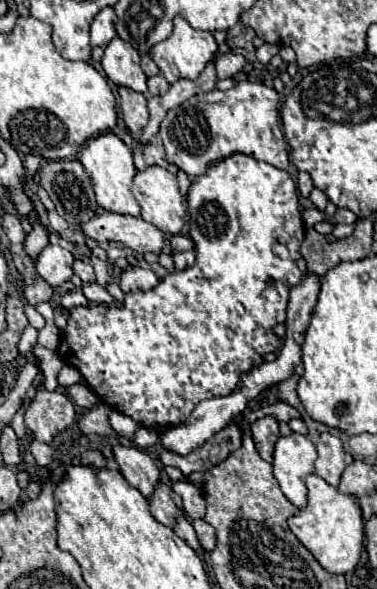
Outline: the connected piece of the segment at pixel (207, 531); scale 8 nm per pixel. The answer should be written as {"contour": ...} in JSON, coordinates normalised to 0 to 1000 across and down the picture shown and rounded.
{"contour":[[[538,881],[512,885],[512,895],[517,895],[523,915],[528,915],[528,922],[533,922],[538,935],[549,935],[549,939],[554,939],[554,935],[570,929],[570,902],[565,902],[565,895],[560,895],[554,888],[544,888]]]}

